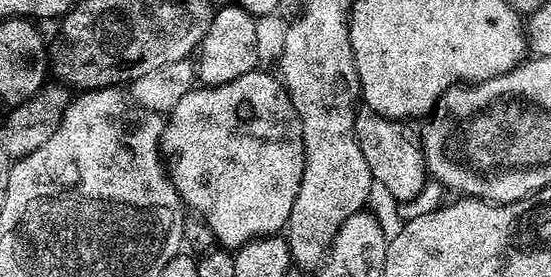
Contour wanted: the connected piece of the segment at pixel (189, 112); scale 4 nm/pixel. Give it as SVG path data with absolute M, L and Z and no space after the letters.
M255 67L251 69L250 72L242 74L236 79L232 79L231 82L224 83L223 85L218 85L214 88L195 87L193 89L190 89L188 91L188 95L184 95L184 99L180 99L180 103L176 103L176 107L170 110L168 116L165 118L166 129L164 130L164 132L162 132L162 151L163 154L165 154L167 158L169 158L168 172L170 174L170 180L173 181L174 187L178 192L178 196L182 199L183 206L185 206L187 210L194 209L190 211L193 211L195 214L197 214L197 216L201 217L202 220L206 222L206 226L208 226L214 233L215 242L217 242L217 244L222 247L241 247L243 245L246 245L249 241L254 240L254 238L256 237L268 237L277 234L279 231L285 230L287 228L287 221L289 219L289 216L292 215L292 205L294 202L296 202L297 192L301 189L301 176L304 175L305 167L305 147L304 143L302 142L301 121L297 117L296 107L293 106L292 99L289 97L286 88L283 85L283 82L279 80L279 78L275 76L274 73L273 75L270 73L261 73L260 70L261 68Z

